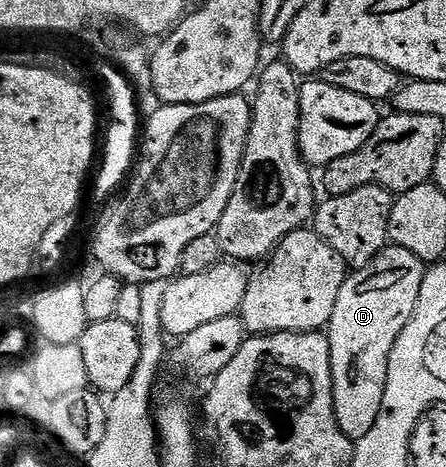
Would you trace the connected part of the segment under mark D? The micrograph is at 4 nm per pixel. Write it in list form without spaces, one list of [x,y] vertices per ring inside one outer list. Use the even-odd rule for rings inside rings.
[[[388,245],[371,263],[347,274],[340,289],[340,297],[336,297],[336,309],[328,324],[332,353],[332,389],[336,421],[349,439],[362,439],[364,433],[368,433],[372,430],[372,425],[376,425],[376,417],[380,417],[380,405],[384,405],[384,389],[388,385],[388,361],[392,345],[396,345],[396,337],[400,337],[404,325],[408,325],[408,321],[412,321],[412,313],[416,313],[416,301],[420,301],[420,285],[427,270],[427,264],[408,253],[408,249]]]

